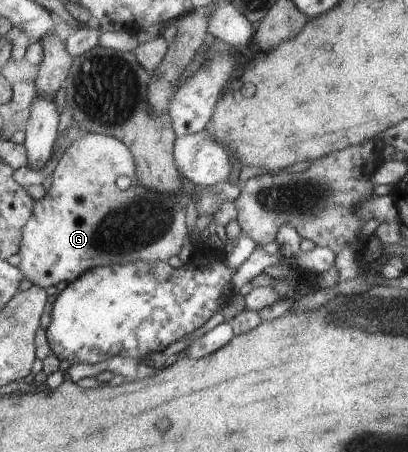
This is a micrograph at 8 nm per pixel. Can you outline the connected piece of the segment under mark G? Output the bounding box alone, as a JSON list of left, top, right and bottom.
[18,132,196,288]

